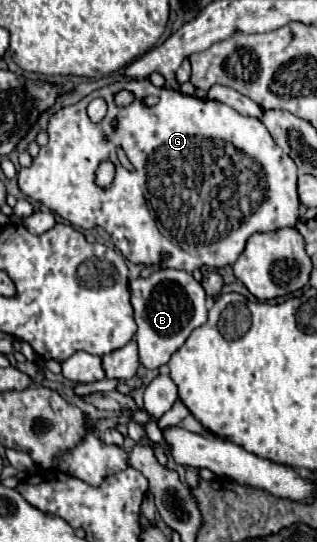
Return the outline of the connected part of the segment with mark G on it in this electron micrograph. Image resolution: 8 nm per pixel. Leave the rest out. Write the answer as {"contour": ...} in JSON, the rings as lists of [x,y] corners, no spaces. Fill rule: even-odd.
{"contour":[[[149,79],[119,81],[109,87],[93,91],[91,95],[83,97],[79,103],[71,107],[63,107],[61,111],[57,111],[49,119],[47,135],[49,135],[49,143],[41,147],[39,155],[33,159],[33,165],[17,173],[21,191],[27,197],[49,207],[53,213],[61,215],[73,227],[81,227],[81,229],[93,229],[97,225],[103,227],[111,235],[113,245],[131,263],[159,265],[163,269],[167,267],[183,269],[187,273],[205,265],[207,267],[231,266],[244,251],[245,243],[253,233],[275,231],[281,227],[295,227],[297,223],[299,217],[297,165],[289,155],[285,155],[285,151],[281,151],[281,147],[273,141],[271,133],[259,119],[239,115],[237,111],[233,111],[229,105],[221,101],[183,95],[181,91],[167,89],[167,87],[159,89],[151,85]],[[123,89],[135,91],[135,99],[127,107],[119,107],[115,103],[115,93]],[[145,95],[157,95],[159,103],[149,109],[143,107],[141,99]],[[95,97],[103,97],[109,105],[107,115],[99,125],[91,123],[91,119],[85,113],[85,107]],[[103,133],[109,137],[109,141],[103,141]],[[119,147],[125,151],[127,161],[133,165],[131,171],[123,167],[121,161],[117,159]],[[103,159],[111,159],[117,167],[111,189],[107,191],[95,185],[95,169]],[[227,245],[229,245],[229,258],[217,257],[221,249]]]}

